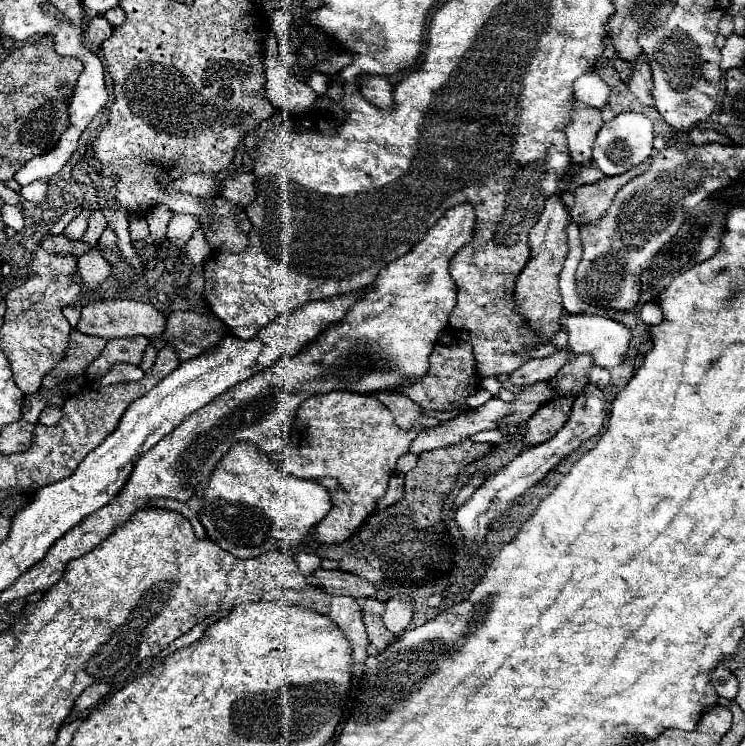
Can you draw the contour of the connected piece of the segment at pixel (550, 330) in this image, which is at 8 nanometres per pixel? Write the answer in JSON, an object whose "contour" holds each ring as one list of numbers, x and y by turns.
{"contour":[[561,194,551,196,545,202,545,208,529,234,531,260,523,268,523,272,517,276,517,288,515,288,517,310,523,314,527,324,545,338,555,336,555,332,561,328,561,316,565,314,565,310,561,308,561,292,559,292,557,276,561,272,561,264,563,264,565,252,567,252,565,228,569,224,571,224,571,214,569,214,569,208,565,208,565,204,563,204]]}

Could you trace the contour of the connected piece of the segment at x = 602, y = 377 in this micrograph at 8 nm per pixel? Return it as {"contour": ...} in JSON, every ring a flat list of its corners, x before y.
{"contour":[[591,366,591,370,589,370,589,382,591,382,591,384,595,384,595,386,599,386,599,388,605,388,605,386,609,384,609,380,611,380,609,370]]}

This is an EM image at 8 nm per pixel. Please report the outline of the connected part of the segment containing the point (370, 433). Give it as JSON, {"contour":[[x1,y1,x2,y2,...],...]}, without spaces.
{"contour":[[329,392,311,396,301,404,295,420,295,435,299,436,299,446,285,448,275,464,293,476,333,476,341,484,339,490,331,492,333,508,315,526,315,534,325,544,343,544,373,512,381,494,385,494,399,456,409,452,417,432,397,428,391,412,371,396]]}

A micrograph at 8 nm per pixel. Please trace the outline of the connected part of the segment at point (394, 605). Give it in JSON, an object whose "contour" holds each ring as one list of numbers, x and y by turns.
{"contour":[[391,598,385,604,385,626,389,628,389,632,393,632,395,636,401,636,409,624,411,624,411,616,413,616,413,604,405,598]]}

